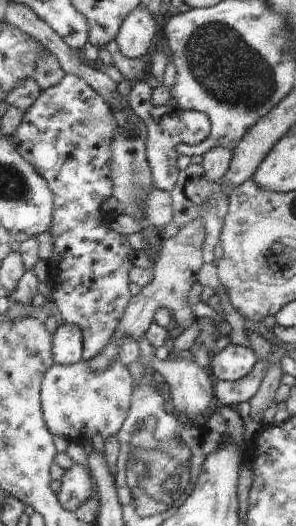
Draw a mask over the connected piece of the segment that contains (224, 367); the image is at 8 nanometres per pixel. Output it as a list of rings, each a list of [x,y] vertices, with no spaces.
[[[230,343],[213,358],[211,373],[215,380],[238,381],[252,373],[257,361],[250,346]]]

